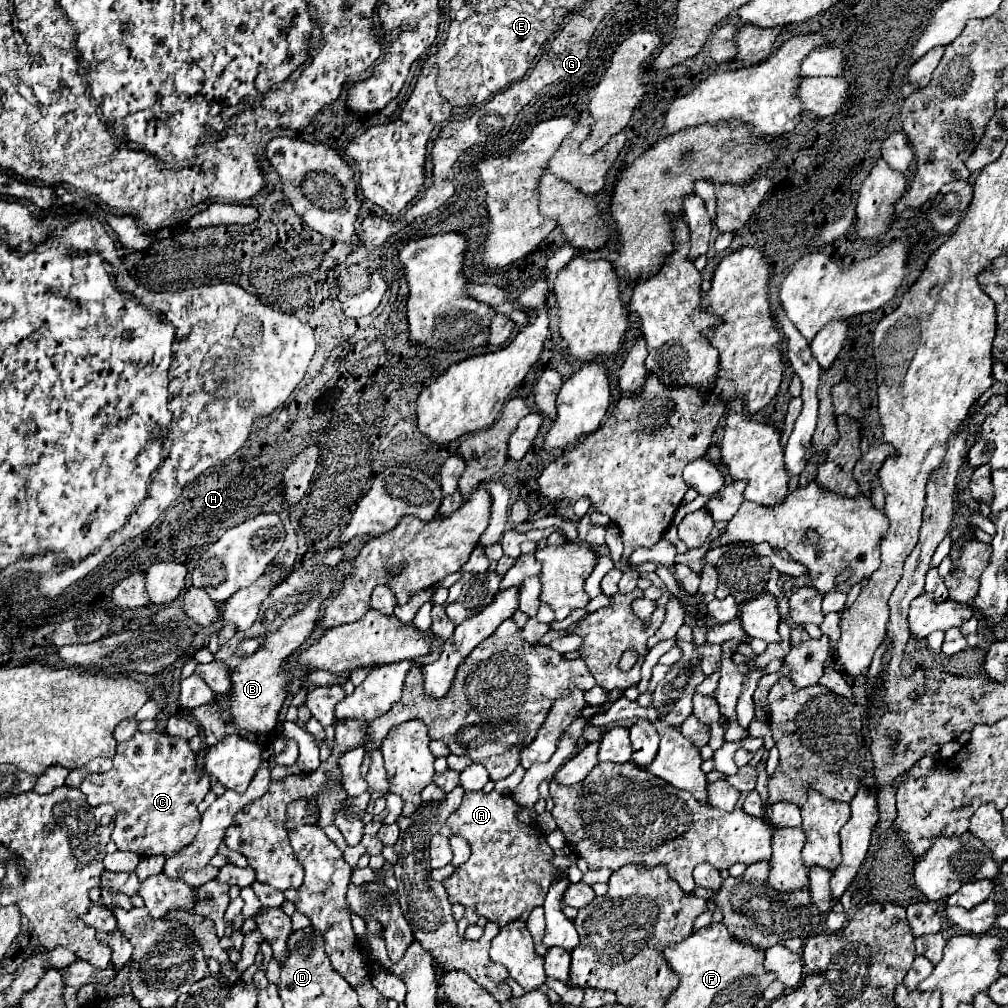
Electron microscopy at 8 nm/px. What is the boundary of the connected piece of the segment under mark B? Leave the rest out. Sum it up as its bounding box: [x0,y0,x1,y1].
[216,565,340,733]

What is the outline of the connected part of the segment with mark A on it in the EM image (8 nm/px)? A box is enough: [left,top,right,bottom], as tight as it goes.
[444,793,566,927]

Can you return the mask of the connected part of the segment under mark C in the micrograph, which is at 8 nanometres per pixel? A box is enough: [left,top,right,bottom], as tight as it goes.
[80,731,210,857]

